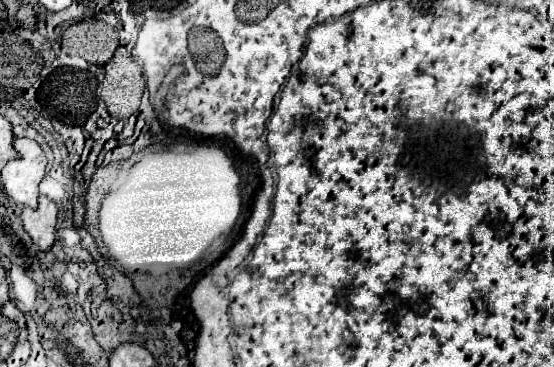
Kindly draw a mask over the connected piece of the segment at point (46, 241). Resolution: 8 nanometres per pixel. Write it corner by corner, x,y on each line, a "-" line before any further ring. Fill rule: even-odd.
39,196
39,206
25,208
21,212
23,228
33,238
39,250
49,250
55,242
55,224
57,224
57,206
47,198

